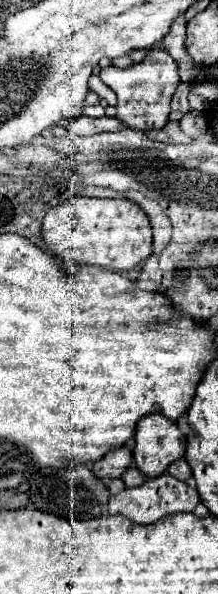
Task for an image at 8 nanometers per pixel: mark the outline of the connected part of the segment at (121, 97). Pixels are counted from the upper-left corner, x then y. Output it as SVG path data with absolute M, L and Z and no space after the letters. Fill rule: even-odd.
M152 47L146 51L146 57L126 69L120 67L106 67L100 71L100 79L116 93L116 117L122 119L124 125L148 131L148 129L160 129L166 125L170 115L170 99L180 83L178 77L178 63L172 59L172 55L162 47Z

